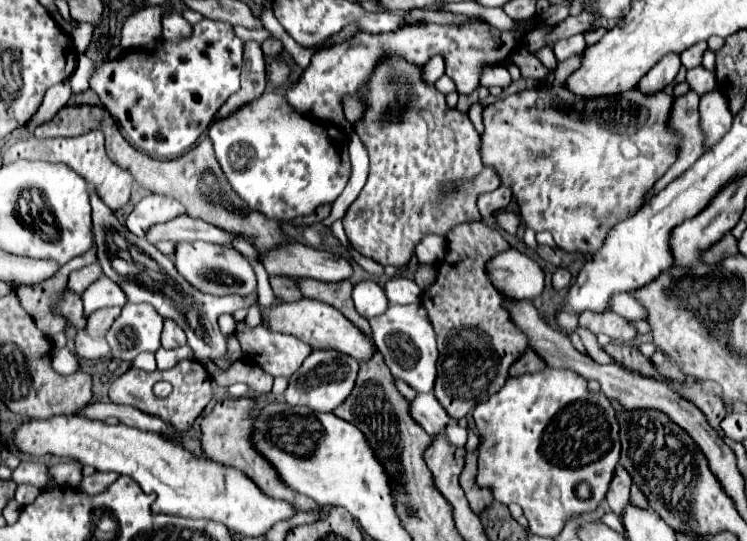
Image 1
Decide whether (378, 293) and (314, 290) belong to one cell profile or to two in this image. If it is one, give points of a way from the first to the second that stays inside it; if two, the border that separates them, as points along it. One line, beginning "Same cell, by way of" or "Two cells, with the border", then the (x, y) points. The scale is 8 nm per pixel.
Two cells, with the border (353, 286), (351, 297), (352, 302), (356, 307), (356, 312), (358, 312), (360, 316), (363, 316), (367, 319)

